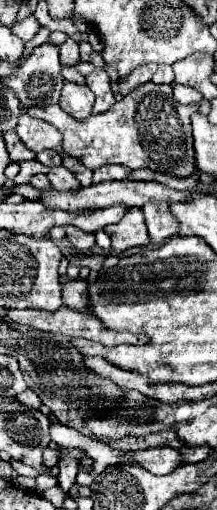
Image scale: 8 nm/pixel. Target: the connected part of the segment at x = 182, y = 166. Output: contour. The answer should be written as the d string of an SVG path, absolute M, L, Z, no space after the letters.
M145 82L123 96L123 100L115 102L109 112L91 114L85 120L69 116L59 106L29 108L27 112L33 118L53 124L63 134L63 152L81 160L89 170L101 168L105 164L123 164L131 170L149 168L185 178L189 174L195 174L189 118L197 110L197 104L179 104L173 98L173 90L169 84Z

